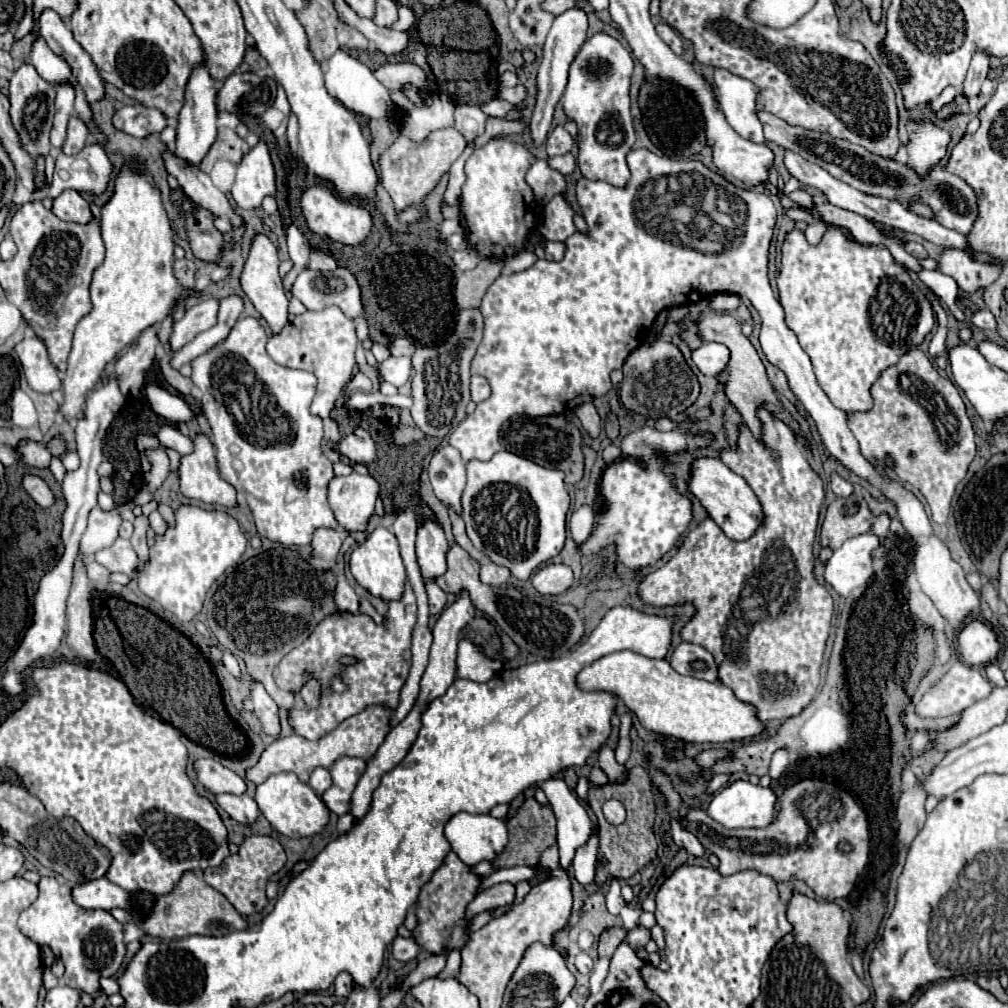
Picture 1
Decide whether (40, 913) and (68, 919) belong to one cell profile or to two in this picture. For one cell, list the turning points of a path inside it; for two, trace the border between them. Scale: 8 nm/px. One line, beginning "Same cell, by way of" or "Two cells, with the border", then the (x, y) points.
Same cell, by way of (39, 917)

